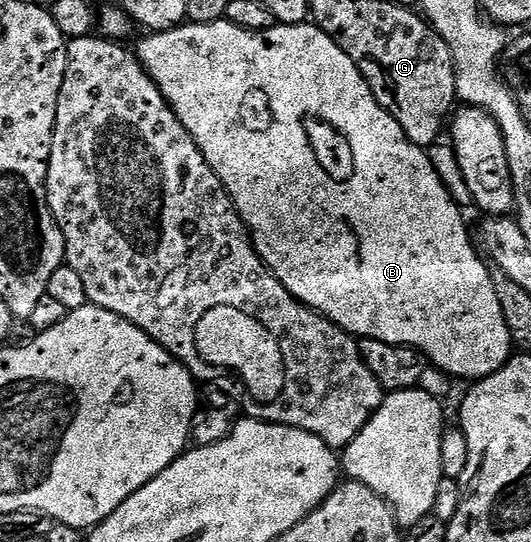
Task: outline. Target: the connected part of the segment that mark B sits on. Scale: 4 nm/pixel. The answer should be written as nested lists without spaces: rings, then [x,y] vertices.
[[[228,20],[215,21],[205,25],[185,23],[165,33],[152,33],[138,48],[140,64],[147,69],[149,76],[168,100],[168,106],[176,112],[176,118],[186,127],[194,143],[202,151],[206,163],[218,175],[224,190],[232,198],[236,214],[244,220],[244,225],[252,234],[252,245],[257,255],[263,259],[268,270],[274,274],[307,308],[332,322],[338,329],[351,333],[357,339],[369,337],[391,345],[406,345],[418,349],[440,372],[453,379],[472,377],[479,379],[497,373],[513,356],[514,346],[510,327],[502,315],[498,295],[492,282],[489,266],[484,266],[482,258],[472,246],[468,225],[460,214],[458,206],[452,202],[442,178],[436,174],[432,161],[421,146],[410,143],[402,127],[376,101],[366,79],[358,71],[354,59],[330,39],[314,23],[303,25],[282,25],[255,33],[238,27]]]

